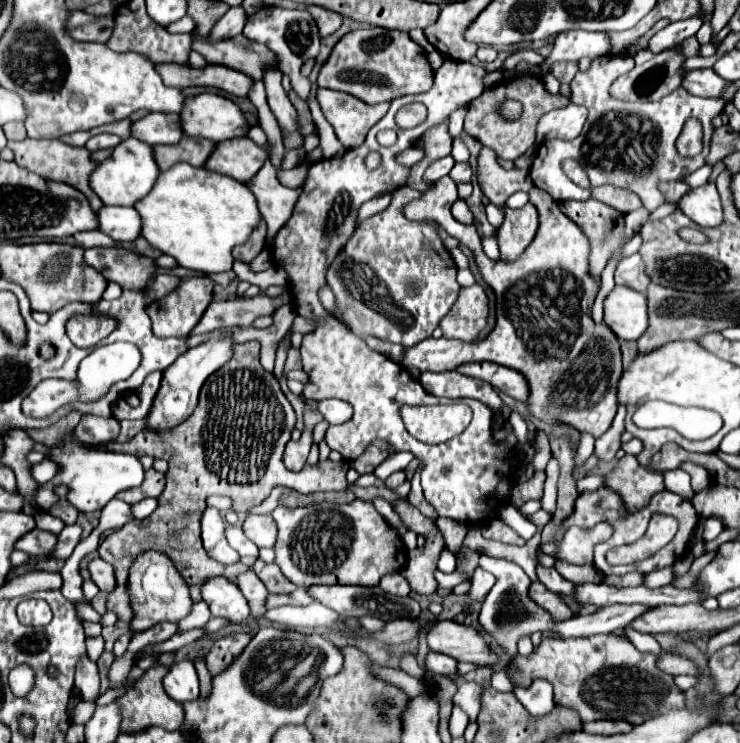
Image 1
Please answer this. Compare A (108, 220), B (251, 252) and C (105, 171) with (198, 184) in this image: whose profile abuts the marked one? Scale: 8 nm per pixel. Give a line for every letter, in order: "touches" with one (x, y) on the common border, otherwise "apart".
A: touches (140, 218)
B: touches (246, 241)
C: touches (150, 189)

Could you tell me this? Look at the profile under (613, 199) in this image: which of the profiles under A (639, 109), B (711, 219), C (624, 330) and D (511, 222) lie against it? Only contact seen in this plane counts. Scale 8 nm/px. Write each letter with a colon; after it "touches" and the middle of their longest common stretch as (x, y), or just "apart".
A: touches (618, 187)
B: apart
C: apart
D: apart

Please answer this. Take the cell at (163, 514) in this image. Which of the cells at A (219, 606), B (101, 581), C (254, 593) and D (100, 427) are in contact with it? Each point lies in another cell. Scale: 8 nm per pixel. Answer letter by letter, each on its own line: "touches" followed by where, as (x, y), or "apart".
A: touches (213, 576)
B: touches (113, 572)
C: touches (240, 573)
D: touches (118, 451)

